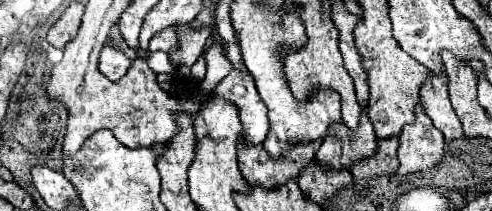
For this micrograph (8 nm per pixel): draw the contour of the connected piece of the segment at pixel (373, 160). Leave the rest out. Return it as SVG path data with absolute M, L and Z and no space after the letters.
M390 136L388 140L376 140L376 142L378 142L378 148L370 158L356 160L350 166L354 180L378 176L378 174L390 174L390 172L398 170L398 158L396 158L398 138Z

